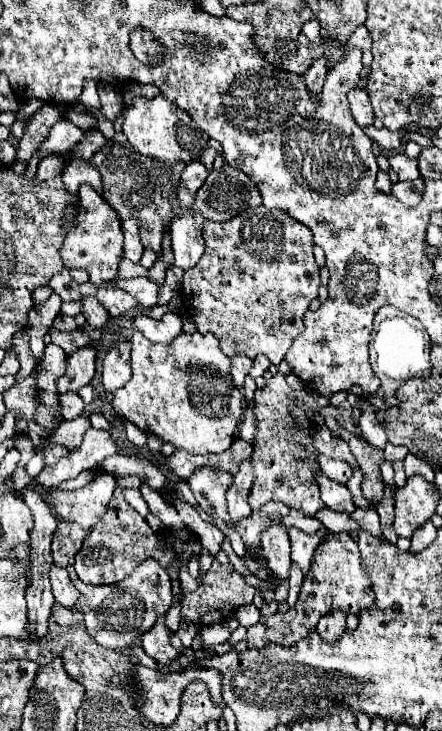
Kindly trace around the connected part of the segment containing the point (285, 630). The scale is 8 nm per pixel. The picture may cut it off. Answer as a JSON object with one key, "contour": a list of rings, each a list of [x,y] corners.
{"contour":[[[327,533],[327,539],[317,547],[317,553],[313,555],[311,569],[303,581],[301,595],[287,613],[275,613],[269,617],[261,617],[253,627],[247,629],[247,643],[249,647],[261,649],[267,643],[277,643],[291,647],[299,639],[313,633],[319,617],[325,613],[343,609],[345,613],[359,615],[367,605],[373,603],[373,591],[371,591],[371,579],[361,567],[361,555],[357,549],[357,543],[351,539],[349,533]]]}

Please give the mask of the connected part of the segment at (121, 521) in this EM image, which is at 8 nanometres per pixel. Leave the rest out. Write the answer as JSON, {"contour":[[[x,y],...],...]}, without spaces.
{"contour":[[[117,489],[107,507],[107,513],[93,527],[93,533],[83,541],[83,547],[75,557],[75,571],[77,571],[79,579],[85,583],[111,585],[111,583],[119,583],[127,575],[131,575],[133,569],[145,559],[159,561],[163,569],[169,569],[169,565],[181,569],[183,565],[187,565],[191,561],[193,555],[199,555],[201,549],[203,549],[201,541],[195,537],[195,533],[191,533],[187,529],[155,533],[147,525],[147,521],[123,499],[121,489]]]}

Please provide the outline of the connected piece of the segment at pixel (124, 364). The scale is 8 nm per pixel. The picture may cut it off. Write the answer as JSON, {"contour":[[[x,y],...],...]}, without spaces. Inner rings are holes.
{"contour":[[[119,341],[109,351],[109,355],[105,355],[105,359],[103,359],[103,387],[105,387],[105,391],[113,393],[129,381],[129,377],[131,377],[129,353],[131,353],[129,341]]]}

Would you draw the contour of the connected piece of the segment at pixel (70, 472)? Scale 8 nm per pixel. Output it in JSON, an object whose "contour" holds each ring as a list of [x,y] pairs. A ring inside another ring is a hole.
{"contour":[[[89,427],[83,435],[83,443],[77,451],[69,453],[67,457],[61,457],[61,461],[55,461],[53,465],[47,465],[39,477],[31,483],[31,487],[45,485],[47,489],[57,487],[61,481],[75,479],[79,473],[93,469],[99,461],[103,461],[109,455],[117,453],[117,445],[109,431]]]}

